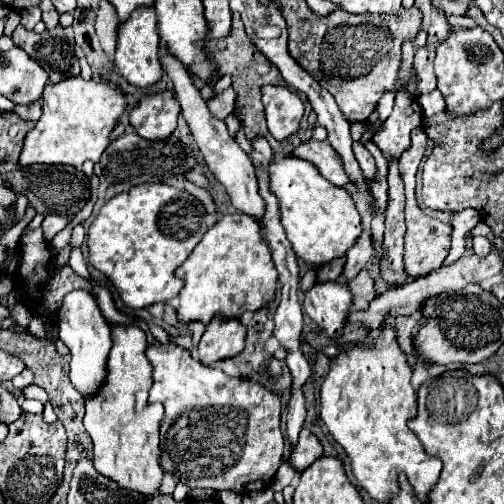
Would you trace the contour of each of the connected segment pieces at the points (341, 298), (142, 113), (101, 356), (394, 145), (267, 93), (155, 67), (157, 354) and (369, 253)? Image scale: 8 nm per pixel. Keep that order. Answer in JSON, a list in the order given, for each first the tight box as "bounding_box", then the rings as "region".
[{"bounding_box":[304,281,352,339],"region":[[[324,281],[314,283],[312,289],[304,293],[304,311],[316,321],[316,325],[332,339],[344,327],[344,321],[350,313],[352,293],[346,283]]]},{"bounding_box":[130,91,180,141],"region":[[[164,91],[158,95],[146,95],[130,111],[130,125],[142,139],[158,141],[172,135],[176,129],[176,119],[180,115],[180,105],[174,93]]]},{"bounding_box":[58,291,112,399],"region":[[[72,291],[64,297],[64,305],[58,313],[58,335],[60,339],[70,347],[70,381],[78,389],[78,393],[86,399],[104,385],[104,379],[108,375],[108,353],[112,347],[112,337],[110,337],[110,325],[102,317],[98,303],[88,291]]]},{"bounding_box":[372,91,424,161],"region":[[[406,91],[396,93],[396,103],[382,129],[372,137],[374,145],[382,151],[386,161],[398,161],[400,155],[410,147],[410,133],[424,125],[424,113],[416,97]]]},{"bounding_box":[262,87,302,139],"region":[[[262,87],[262,103],[266,107],[268,131],[274,139],[286,139],[296,133],[302,119],[302,101],[290,87]]]},{"bounding_box":[116,7,162,89],"region":[[[140,7],[132,13],[132,19],[128,19],[128,23],[120,25],[118,31],[118,47],[116,47],[116,67],[120,71],[120,75],[138,89],[146,89],[152,87],[154,83],[160,81],[162,77],[162,63],[160,63],[160,55],[158,55],[158,47],[160,47],[160,35],[158,35],[158,27],[156,27],[156,13],[152,7]]]},{"bounding_box":[146,345,286,495],"region":[[[150,345],[146,357],[152,363],[152,389],[148,402],[158,401],[164,405],[164,419],[160,423],[160,465],[164,471],[176,475],[178,481],[188,487],[210,487],[214,491],[236,491],[240,495],[262,491],[270,487],[278,467],[284,459],[286,437],[280,429],[282,403],[264,385],[228,377],[220,369],[200,365],[184,347],[170,345]]]},{"bounding_box":[342,231,374,281],"region":[[[362,231],[362,235],[356,239],[354,247],[348,249],[346,253],[346,265],[344,265],[344,273],[342,273],[342,281],[350,281],[354,279],[360,269],[364,269],[364,265],[374,257],[374,241],[370,231]]]}]

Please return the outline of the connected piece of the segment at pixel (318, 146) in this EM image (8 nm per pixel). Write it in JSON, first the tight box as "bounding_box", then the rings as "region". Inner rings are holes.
{"bounding_box":[292,141,352,187],"region":[[[326,141],[302,143],[298,149],[294,149],[292,155],[300,157],[300,159],[308,159],[310,163],[314,163],[318,167],[318,171],[322,173],[322,177],[328,177],[334,185],[346,187],[352,183],[352,179],[344,171],[340,155]]]}

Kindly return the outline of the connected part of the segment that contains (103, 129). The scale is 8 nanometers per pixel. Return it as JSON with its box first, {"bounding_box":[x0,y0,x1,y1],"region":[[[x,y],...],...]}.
{"bounding_box":[20,77,126,167],"region":[[[82,77],[64,79],[56,85],[44,89],[42,99],[44,111],[36,127],[24,137],[24,149],[20,153],[20,167],[30,165],[72,165],[82,167],[84,161],[100,161],[104,147],[110,143],[108,135],[118,123],[120,115],[126,109],[126,97],[110,87],[106,81],[84,81]]]}

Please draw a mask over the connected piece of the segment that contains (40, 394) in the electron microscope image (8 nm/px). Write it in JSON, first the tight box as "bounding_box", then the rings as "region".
{"bounding_box":[24,385,48,405],"region":[[[38,385],[26,387],[26,389],[24,389],[24,395],[26,395],[26,399],[38,399],[42,405],[46,405],[46,403],[48,403],[48,395],[46,395],[46,391],[44,391],[44,389],[40,389]]]}

